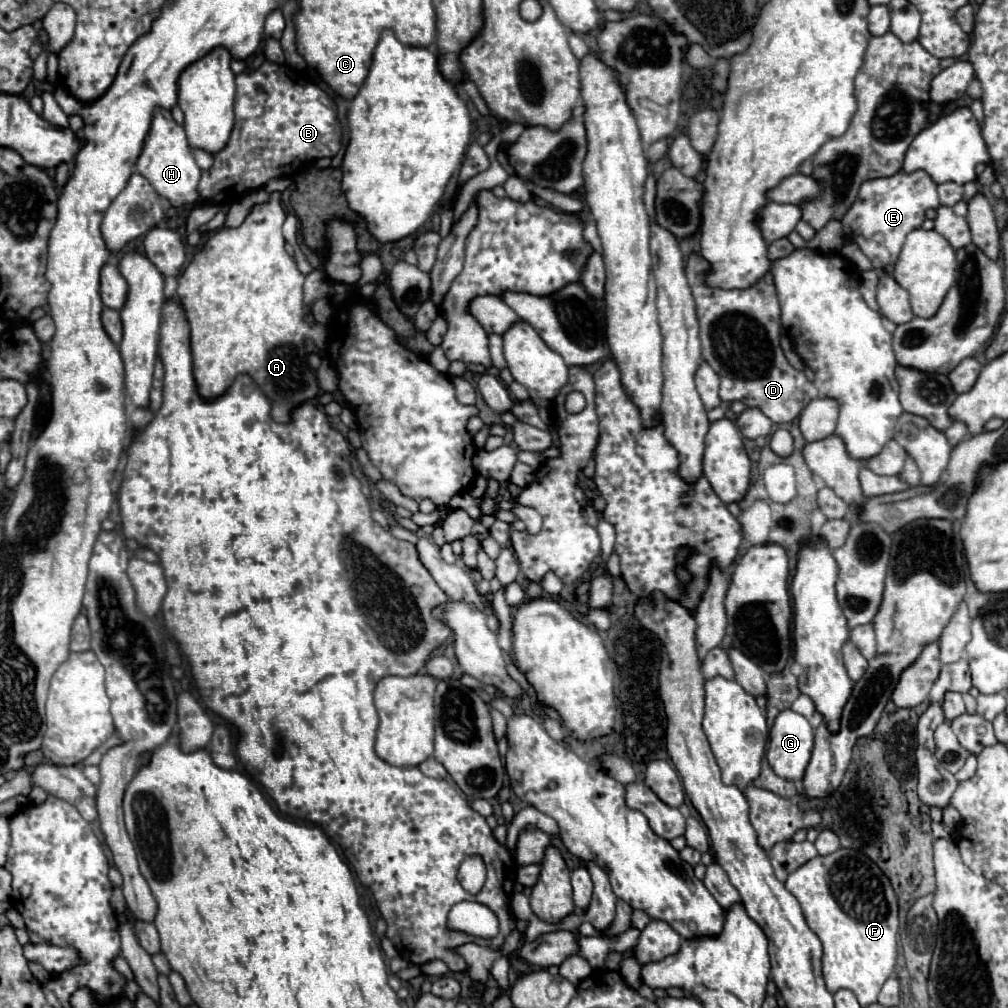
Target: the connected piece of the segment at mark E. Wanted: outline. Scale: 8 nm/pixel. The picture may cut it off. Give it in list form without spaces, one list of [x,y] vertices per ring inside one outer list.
[[[903,170],[891,178],[875,178],[863,182],[855,204],[843,216],[841,224],[851,232],[853,240],[861,246],[861,250],[871,258],[877,270],[883,270],[887,264],[893,264],[901,252],[905,236],[921,228],[925,220],[927,208],[939,208],[937,184],[923,170],[905,174]]]

